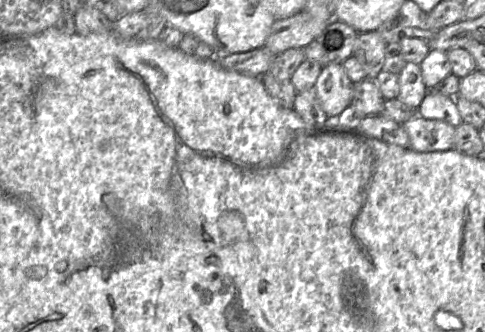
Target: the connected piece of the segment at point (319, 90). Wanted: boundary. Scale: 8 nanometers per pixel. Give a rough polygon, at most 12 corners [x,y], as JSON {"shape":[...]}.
{"shape":[[342,63],[322,68],[315,91],[328,118],[354,98]]}

